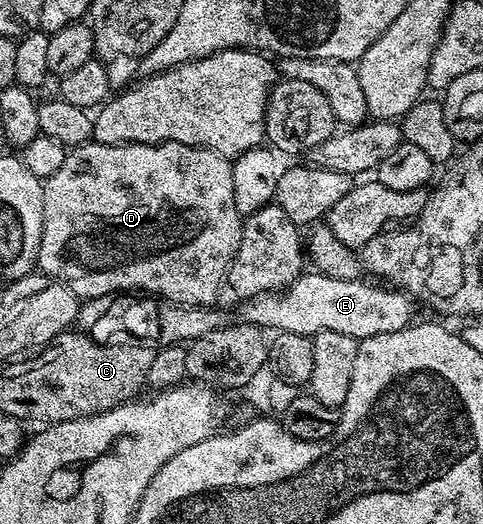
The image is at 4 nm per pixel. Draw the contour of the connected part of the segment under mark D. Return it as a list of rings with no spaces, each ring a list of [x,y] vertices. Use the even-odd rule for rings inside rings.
[[[92,140],[86,145],[74,146],[68,152],[60,169],[46,178],[43,190],[43,238],[39,248],[38,268],[57,281],[64,281],[80,299],[87,297],[106,298],[108,293],[142,291],[147,295],[160,293],[168,302],[180,305],[214,306],[219,297],[219,288],[224,288],[225,278],[245,241],[245,217],[240,204],[234,199],[234,171],[232,162],[222,153],[216,153],[202,145],[182,145],[166,141],[160,145],[106,145]]]

